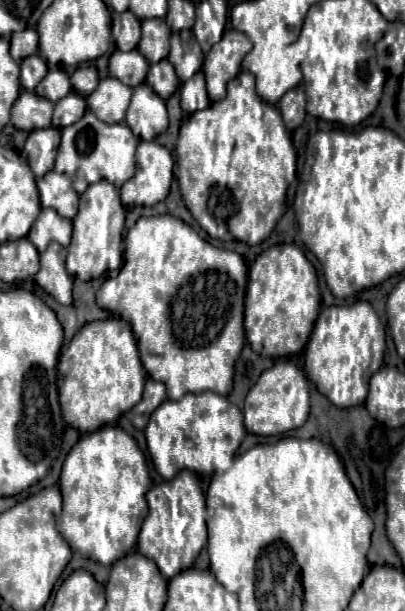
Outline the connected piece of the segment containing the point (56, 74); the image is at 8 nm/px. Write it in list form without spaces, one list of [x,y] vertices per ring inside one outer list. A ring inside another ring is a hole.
[[[52,70],[46,74],[46,78],[36,86],[38,96],[46,96],[50,102],[58,102],[62,96],[70,94],[70,78],[62,70]]]

